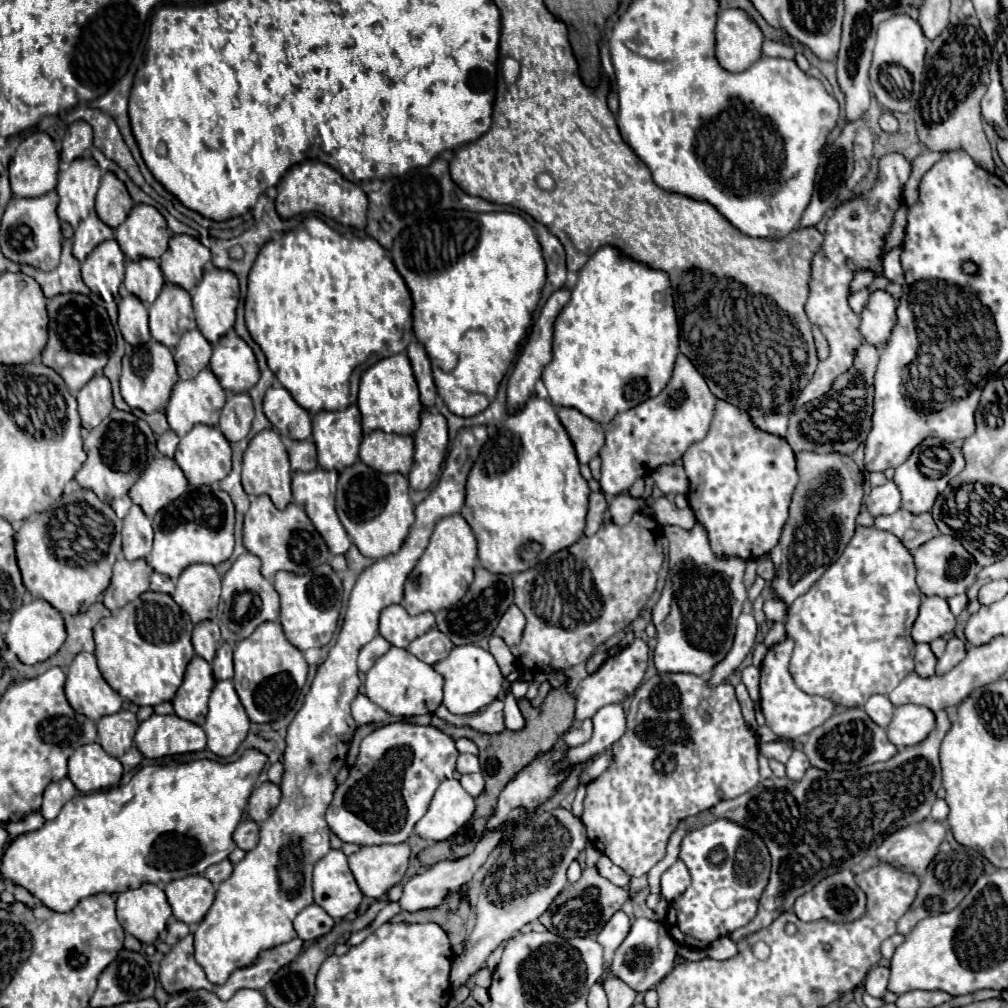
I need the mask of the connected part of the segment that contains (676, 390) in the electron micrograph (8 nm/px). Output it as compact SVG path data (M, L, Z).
M678 354L674 374L668 386L658 396L648 398L640 406L616 414L604 426L606 442L600 450L602 492L604 494L628 492L638 478L648 476L656 466L672 464L674 460L682 458L684 450L688 450L692 442L698 442L700 438L704 438L704 434L708 434L714 404L716 396L710 392L702 374L684 354Z

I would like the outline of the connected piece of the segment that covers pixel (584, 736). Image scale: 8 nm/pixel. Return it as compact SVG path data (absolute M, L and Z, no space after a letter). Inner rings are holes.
M588 720L588 722L582 722L580 726L570 728L570 732L564 736L564 740L568 746L580 746L580 744L588 742L590 736L592 736L592 722Z

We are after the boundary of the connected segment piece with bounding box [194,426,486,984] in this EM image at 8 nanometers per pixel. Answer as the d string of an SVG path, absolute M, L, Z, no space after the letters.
M472 426L464 428L464 432L470 432L474 442L464 446L462 434L458 434L452 452L446 458L440 482L414 510L416 520L402 548L396 554L376 560L358 576L338 640L326 662L320 664L300 712L288 726L284 752L286 772L280 782L282 800L270 818L260 824L258 846L246 852L244 860L234 866L232 876L218 886L214 904L194 932L194 958L204 968L206 978L212 984L224 984L234 970L256 962L262 950L294 940L296 930L292 920L300 910L314 902L312 866L330 850L324 812L332 802L332 794L336 790L334 778L344 766L350 738L356 730L356 722L350 716L350 704L360 688L356 658L362 646L376 636L382 608L402 602L404 582L426 550L434 524L444 516L458 514L464 506L466 476L486 442L486 428Z

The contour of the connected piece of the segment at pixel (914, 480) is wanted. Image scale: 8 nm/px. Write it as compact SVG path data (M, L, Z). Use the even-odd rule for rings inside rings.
M934 438L924 440L912 452L912 456L902 466L896 468L896 474L894 474L894 484L898 486L898 490L902 494L902 508L912 514L930 512L930 508L938 496L936 480L932 480L920 472L920 454L932 446L936 446Z

